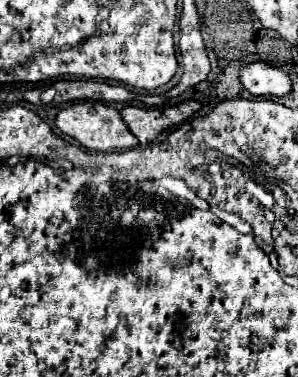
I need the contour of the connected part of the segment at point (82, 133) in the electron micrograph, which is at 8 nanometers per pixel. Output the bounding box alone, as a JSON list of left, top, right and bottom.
[56,103,138,151]

